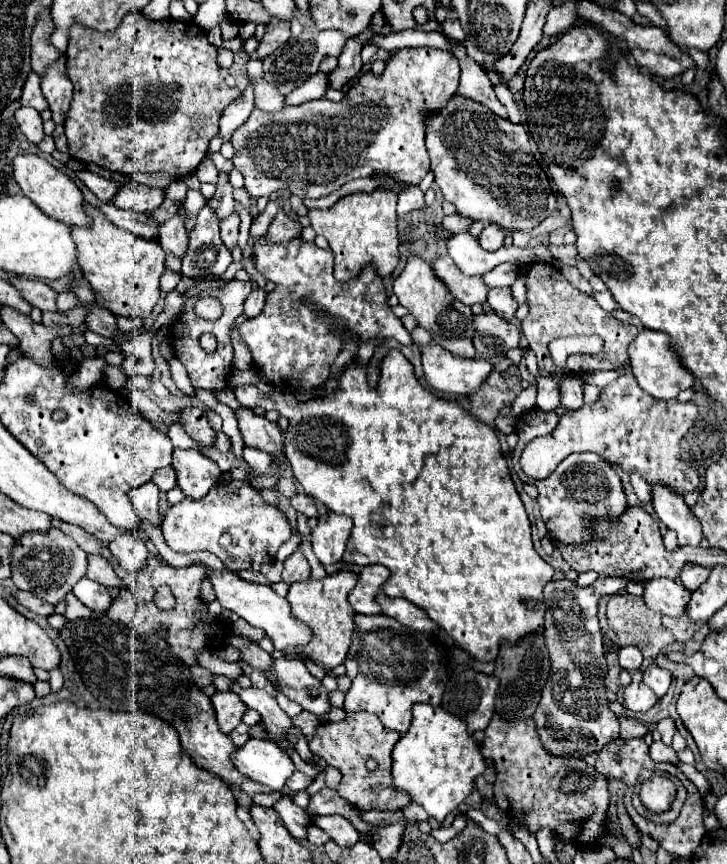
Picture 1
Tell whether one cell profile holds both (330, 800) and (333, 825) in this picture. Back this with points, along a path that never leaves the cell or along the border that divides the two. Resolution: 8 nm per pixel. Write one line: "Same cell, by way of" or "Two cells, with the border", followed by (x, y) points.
Two cells, with the border (313, 819), (315, 816), (332, 816), (333, 814), (343, 816), (360, 833)

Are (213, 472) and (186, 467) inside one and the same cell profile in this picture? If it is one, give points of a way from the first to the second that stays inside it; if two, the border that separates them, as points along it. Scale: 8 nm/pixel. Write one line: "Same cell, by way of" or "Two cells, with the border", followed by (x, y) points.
Same cell, by way of (209, 465)

